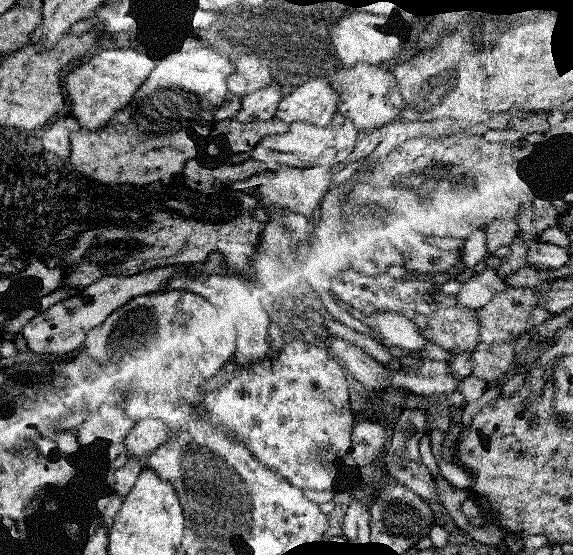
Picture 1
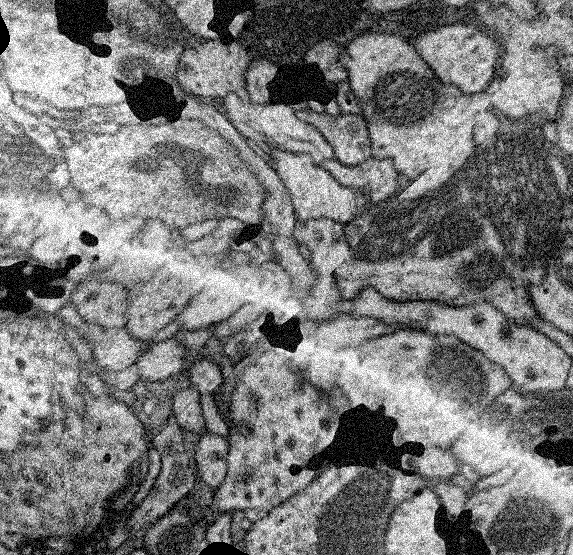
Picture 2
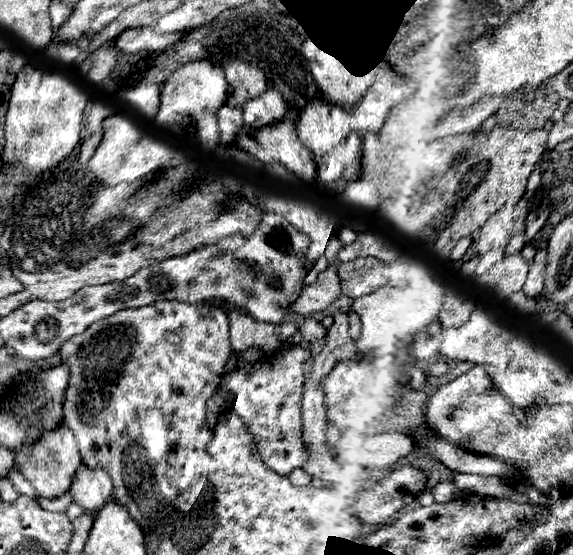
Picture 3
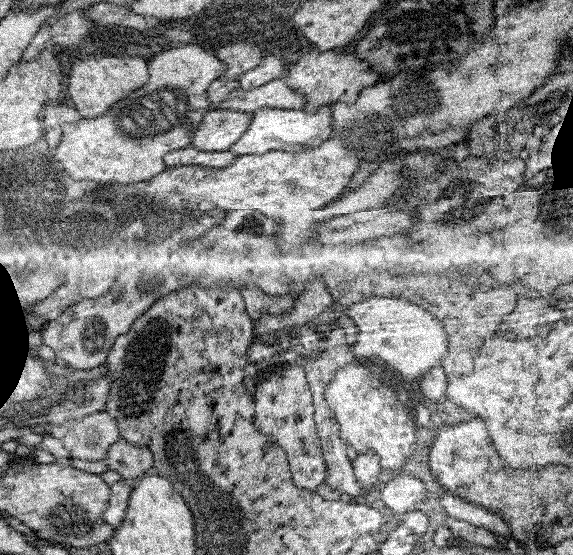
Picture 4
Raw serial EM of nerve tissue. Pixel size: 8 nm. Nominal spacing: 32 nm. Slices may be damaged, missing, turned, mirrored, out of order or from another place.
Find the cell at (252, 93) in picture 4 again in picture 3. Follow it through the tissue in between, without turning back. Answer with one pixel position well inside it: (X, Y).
(285, 146)

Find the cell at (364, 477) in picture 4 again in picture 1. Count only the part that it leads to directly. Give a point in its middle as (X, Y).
(369, 439)

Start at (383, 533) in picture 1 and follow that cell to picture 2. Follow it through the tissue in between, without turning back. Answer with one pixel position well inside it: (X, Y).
(180, 543)

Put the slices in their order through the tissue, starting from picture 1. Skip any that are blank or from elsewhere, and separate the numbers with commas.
1, 2, 3, 4

